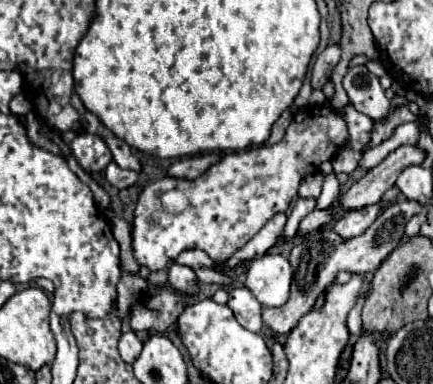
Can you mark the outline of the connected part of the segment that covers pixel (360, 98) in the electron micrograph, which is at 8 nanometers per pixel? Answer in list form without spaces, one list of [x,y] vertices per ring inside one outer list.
[[[365,65],[351,67],[343,77],[343,87],[351,99],[351,105],[367,117],[379,121],[389,115],[389,99],[379,85],[379,79],[367,71]]]

